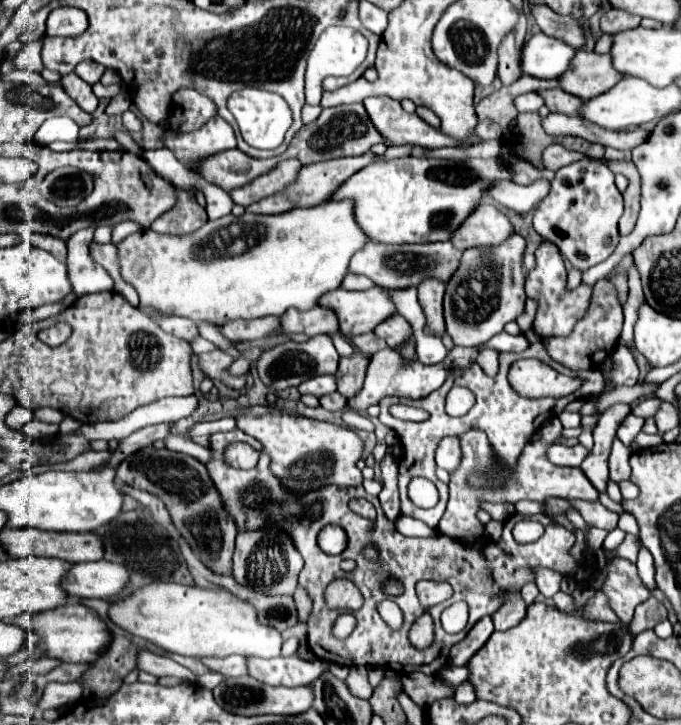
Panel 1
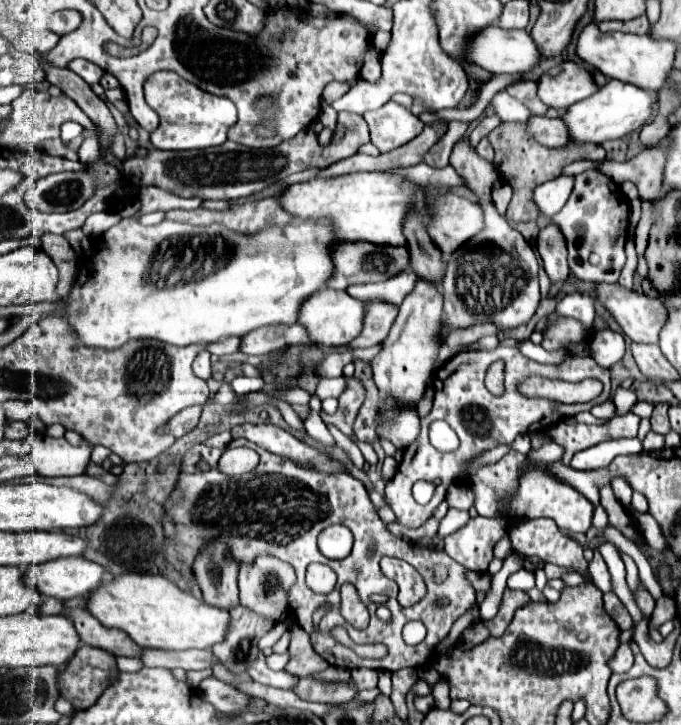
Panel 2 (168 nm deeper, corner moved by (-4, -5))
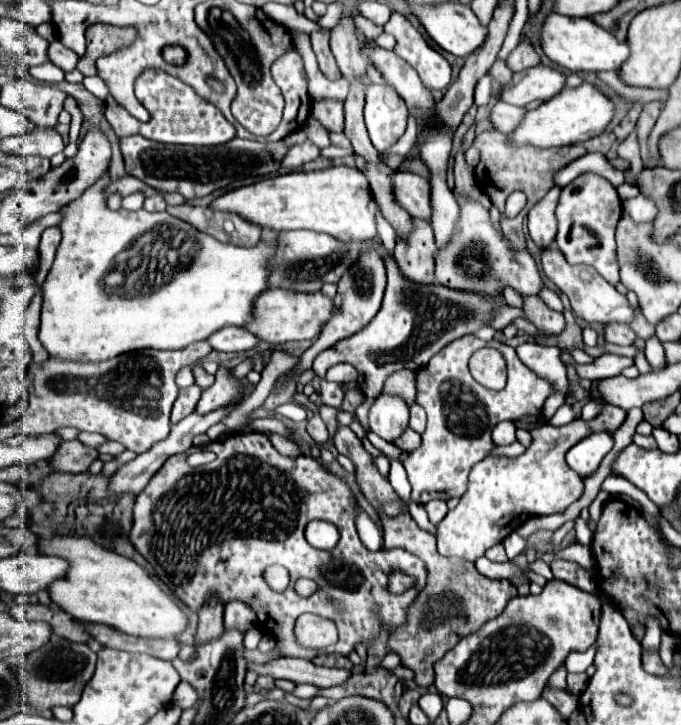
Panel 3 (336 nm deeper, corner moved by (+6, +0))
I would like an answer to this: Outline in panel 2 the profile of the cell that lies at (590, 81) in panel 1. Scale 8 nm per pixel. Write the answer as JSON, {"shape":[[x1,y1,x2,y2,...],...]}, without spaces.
{"shape":[[562,62,538,78,538,98,550,108,568,108,598,90,592,74,576,64]]}

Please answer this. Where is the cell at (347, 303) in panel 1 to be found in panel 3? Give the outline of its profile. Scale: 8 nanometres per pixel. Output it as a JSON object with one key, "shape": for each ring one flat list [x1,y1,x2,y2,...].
{"shape":[[268,289,254,303,254,317,246,325,250,333,260,337,266,343,286,343,286,341,304,341,320,335,320,329,332,319,334,305,332,299,322,291,316,293,296,293,290,289]]}

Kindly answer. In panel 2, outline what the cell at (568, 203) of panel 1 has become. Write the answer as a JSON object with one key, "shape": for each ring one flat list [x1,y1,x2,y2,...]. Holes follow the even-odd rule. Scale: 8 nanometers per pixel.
{"shape":[[586,170,576,176,576,184,568,202,552,218,552,222,564,232,568,244,568,264,580,280,618,282,618,276,626,264,624,244,629,226,629,202,616,190,618,188,608,178,604,178,602,172],[602,180,606,184,602,184],[594,256,598,260,592,260]]}

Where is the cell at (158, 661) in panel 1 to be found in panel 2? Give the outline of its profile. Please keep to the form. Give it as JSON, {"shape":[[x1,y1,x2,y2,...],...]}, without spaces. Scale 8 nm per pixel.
{"shape":[[66,608,62,612,66,618,74,622,74,628,82,640,82,644,102,648,116,656,134,656,138,658,138,644,134,644,122,630,104,628,88,610,84,608]]}

